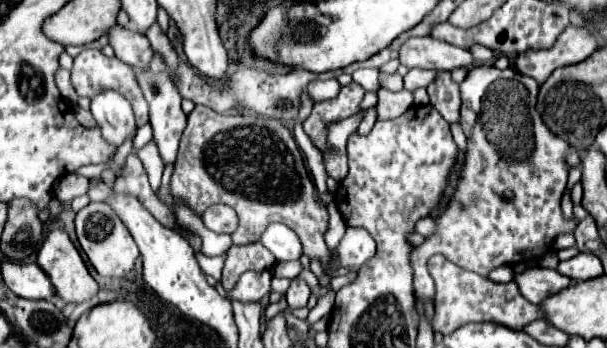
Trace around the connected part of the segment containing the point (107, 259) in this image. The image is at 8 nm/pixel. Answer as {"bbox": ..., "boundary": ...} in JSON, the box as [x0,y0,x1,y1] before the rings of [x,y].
{"bbox":[75,202,139,278],"boundary":[[[89,202],[83,210],[79,210],[75,216],[75,230],[83,252],[87,254],[89,262],[99,272],[99,276],[123,278],[131,272],[135,260],[139,258],[137,244],[131,232],[125,228],[125,224],[119,220],[119,216],[107,202]]]}

